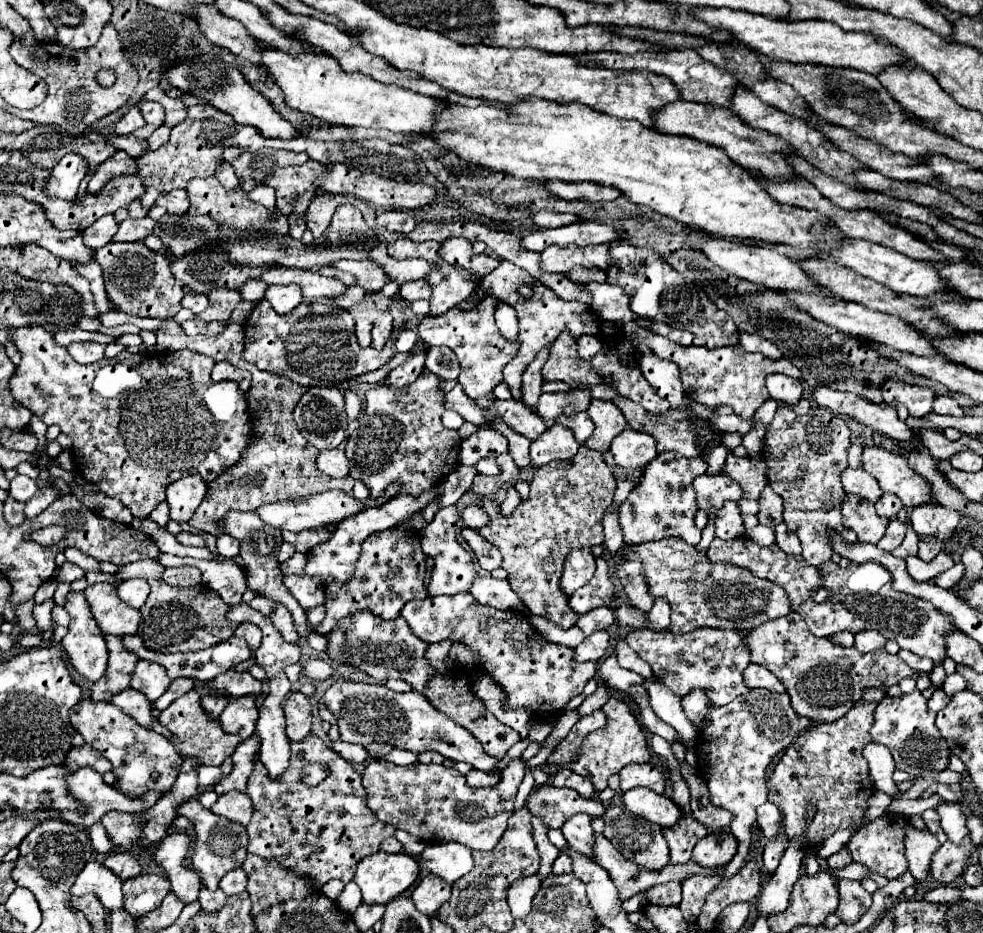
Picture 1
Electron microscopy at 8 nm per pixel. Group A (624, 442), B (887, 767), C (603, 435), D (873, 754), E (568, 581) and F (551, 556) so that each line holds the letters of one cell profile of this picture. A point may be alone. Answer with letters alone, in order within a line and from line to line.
A
B D
C
E
F

